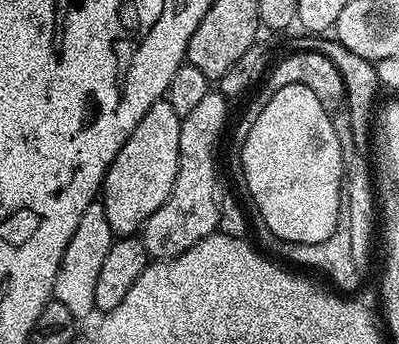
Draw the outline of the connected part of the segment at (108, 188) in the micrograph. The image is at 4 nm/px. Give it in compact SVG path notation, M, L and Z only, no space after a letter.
M166 99L154 103L154 107L142 115L138 127L134 127L130 139L122 143L122 151L118 151L114 163L110 163L102 186L102 204L106 211L106 223L110 223L117 238L139 234L150 215L154 215L154 211L158 211L158 207L162 207L171 195L174 179L178 175L181 120Z

